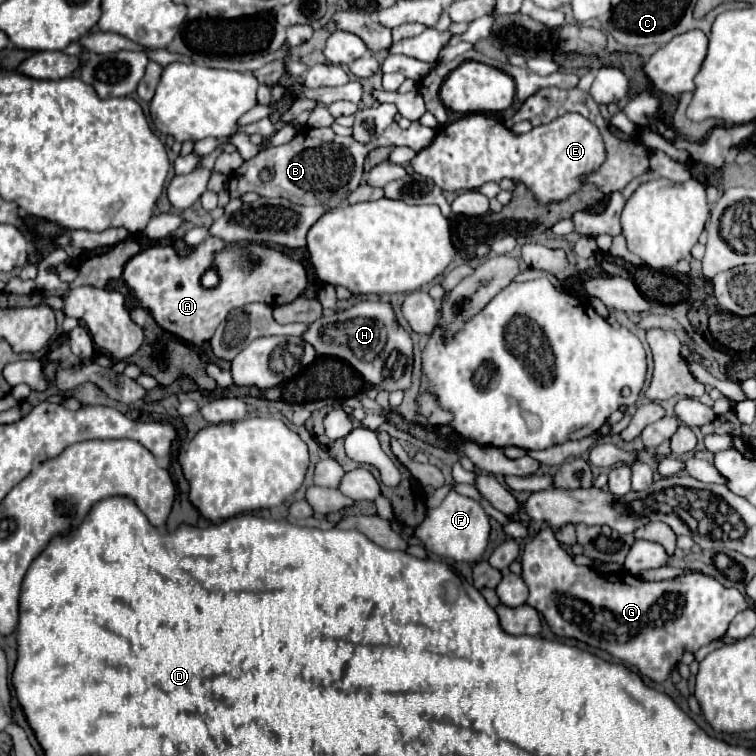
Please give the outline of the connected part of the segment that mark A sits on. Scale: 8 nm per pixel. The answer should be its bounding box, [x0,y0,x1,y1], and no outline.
[122,236,307,346]

